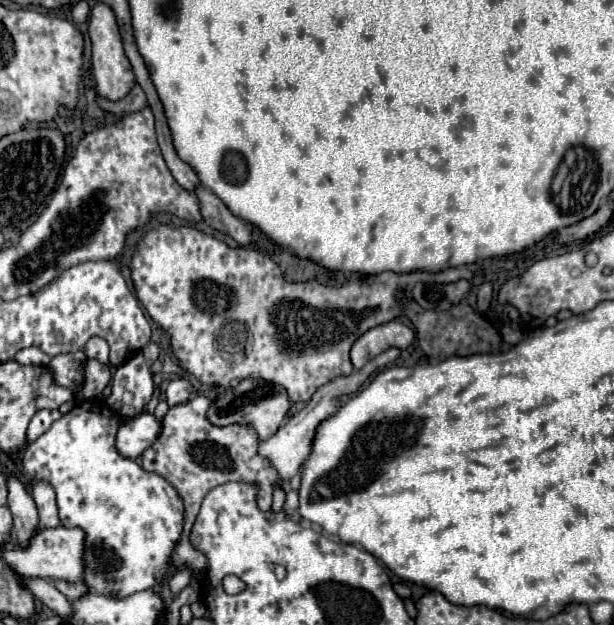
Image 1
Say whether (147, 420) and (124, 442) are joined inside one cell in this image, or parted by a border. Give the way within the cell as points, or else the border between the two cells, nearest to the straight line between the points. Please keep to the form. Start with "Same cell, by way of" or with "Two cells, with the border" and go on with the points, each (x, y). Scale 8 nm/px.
Same cell, by way of (135, 435)

